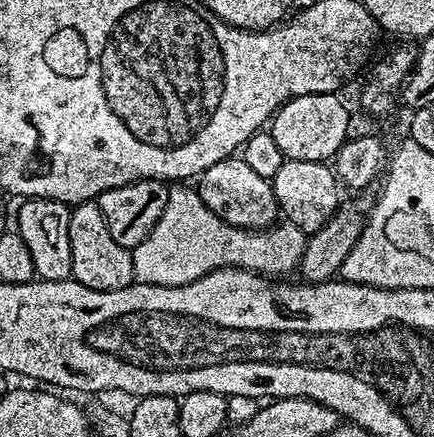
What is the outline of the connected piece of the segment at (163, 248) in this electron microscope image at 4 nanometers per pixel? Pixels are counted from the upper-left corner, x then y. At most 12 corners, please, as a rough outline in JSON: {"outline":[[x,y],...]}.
{"outline":[[190,185],[133,248],[139,283],[188,285],[221,267],[282,277],[307,236],[228,225]]}

